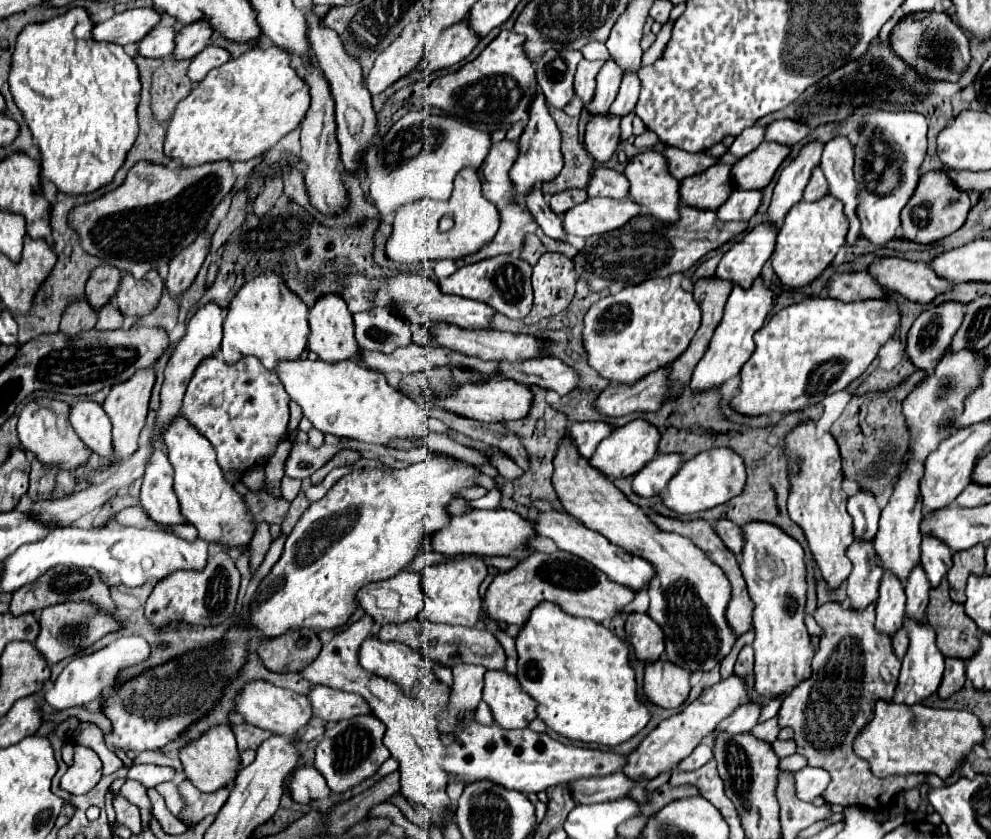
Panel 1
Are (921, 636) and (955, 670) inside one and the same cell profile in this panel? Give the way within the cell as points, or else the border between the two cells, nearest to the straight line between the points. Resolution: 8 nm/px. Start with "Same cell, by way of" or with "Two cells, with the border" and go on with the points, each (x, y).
Two cells, with the border (937, 693), (938, 688), (940, 687), (940, 682), (942, 681), (945, 672), (945, 657)

